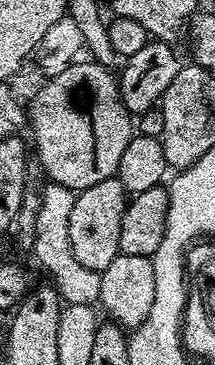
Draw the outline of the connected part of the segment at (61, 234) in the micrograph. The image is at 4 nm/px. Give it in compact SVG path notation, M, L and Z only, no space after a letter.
M50 183L47 186L40 193L41 205L40 211L37 212L36 227L34 228L32 255L35 255L37 261L48 271L59 298L66 305L93 306L99 299L102 275L80 266L76 255L72 254L72 243L69 242L69 216L72 215L75 194L73 190L62 185Z

